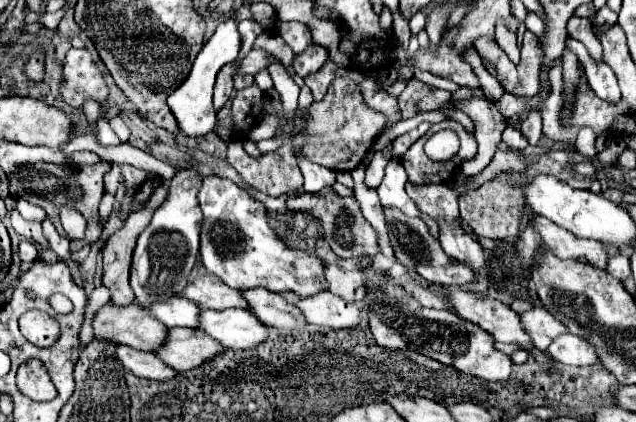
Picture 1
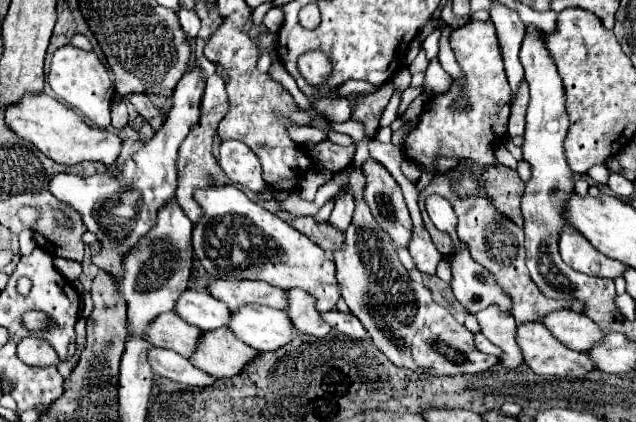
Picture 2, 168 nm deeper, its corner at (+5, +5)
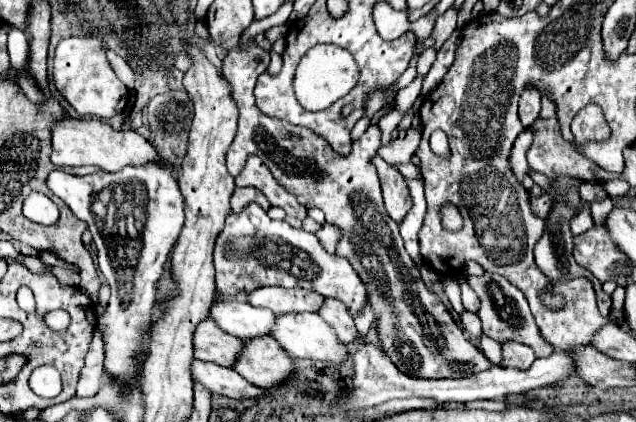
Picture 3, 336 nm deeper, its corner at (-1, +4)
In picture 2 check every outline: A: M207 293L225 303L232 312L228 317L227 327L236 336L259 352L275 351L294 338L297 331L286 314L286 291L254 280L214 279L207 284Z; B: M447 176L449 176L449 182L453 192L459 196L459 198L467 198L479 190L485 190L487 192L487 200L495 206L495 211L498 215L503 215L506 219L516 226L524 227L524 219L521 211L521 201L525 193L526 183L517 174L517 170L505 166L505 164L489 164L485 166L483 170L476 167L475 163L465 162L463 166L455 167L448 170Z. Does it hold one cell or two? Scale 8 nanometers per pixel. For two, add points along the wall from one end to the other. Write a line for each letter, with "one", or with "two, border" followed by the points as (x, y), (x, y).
A: two, border (232, 309), (246, 303), (258, 303), (285, 311)
B: one

